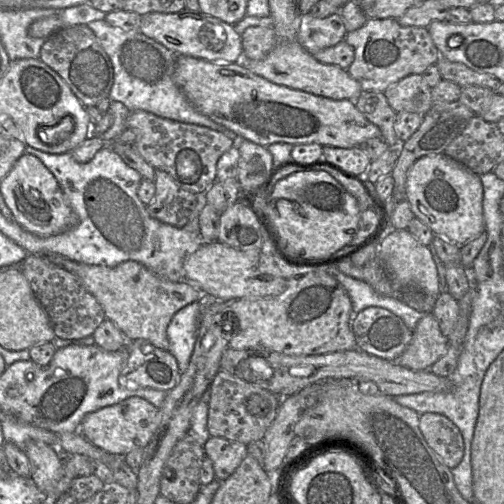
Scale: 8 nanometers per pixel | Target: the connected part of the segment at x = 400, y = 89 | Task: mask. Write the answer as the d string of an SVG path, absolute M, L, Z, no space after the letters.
M418 74L404 77L389 86L384 94L396 113L414 112L425 116L434 104L431 87Z

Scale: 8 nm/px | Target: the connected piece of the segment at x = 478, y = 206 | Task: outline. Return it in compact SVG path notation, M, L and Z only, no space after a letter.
M445 154L425 156L414 163L408 172L405 198L415 217L450 243L463 246L485 231L480 175Z

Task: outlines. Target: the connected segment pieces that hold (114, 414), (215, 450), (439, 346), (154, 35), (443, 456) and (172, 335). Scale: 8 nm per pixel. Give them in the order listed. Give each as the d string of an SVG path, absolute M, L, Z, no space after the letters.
M132 396L111 406L87 414L80 433L92 444L113 455L125 456L137 448L145 448L160 423L160 410L144 398Z
M210 436L204 451L213 462L216 479L224 481L239 467L248 453L248 447L241 442Z
M433 313L426 314L413 330L411 342L393 362L412 370L430 370L449 348Z
M186 7L177 13L150 12L142 15L139 31L177 56L191 56L217 63L234 63L243 59L241 35L232 24L202 12L191 12Z
M438 413L420 415L420 430L428 445L450 469L464 456L464 440L459 428L446 416Z
M199 301L193 302L180 309L168 325L168 351L176 358L181 374L189 365L201 315L201 303Z

